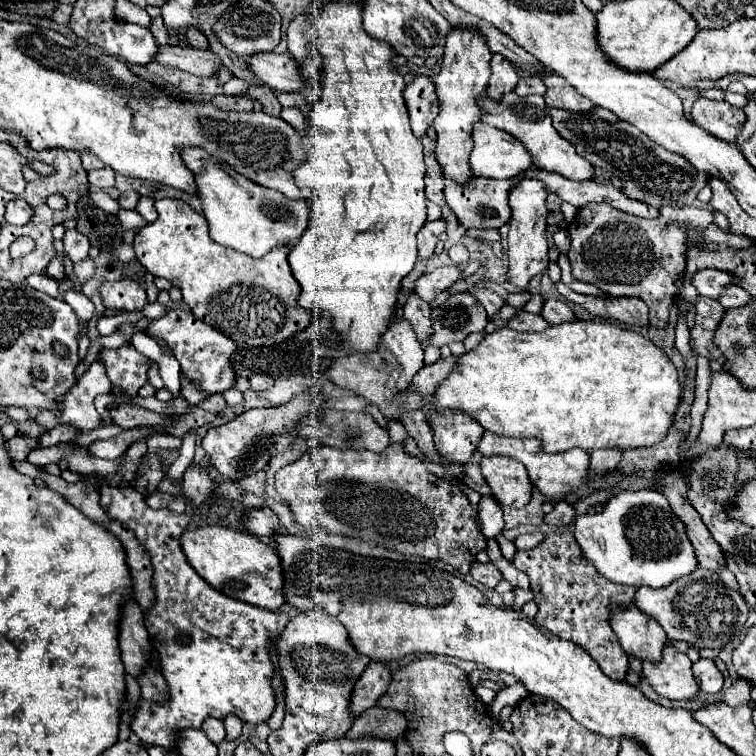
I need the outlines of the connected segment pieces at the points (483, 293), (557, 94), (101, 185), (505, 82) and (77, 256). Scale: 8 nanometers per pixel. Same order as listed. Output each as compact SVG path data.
M469 287L467 289L471 295L475 295L477 299L479 299L479 303L485 307L485 311L487 311L487 315L489 317L493 317L493 315L497 315L499 313L499 309L503 307L503 303L499 301L501 297L499 295L495 295L491 289L479 289L479 287Z
M547 75L545 79L547 93L545 93L545 103L547 107L559 107L559 109L569 109L569 111L589 111L593 109L593 103L589 99L581 99L565 79L559 75Z
M103 167L99 171L89 171L89 185L97 189L109 189L115 185L115 171L111 167Z
M495 53L491 59L491 79L489 79L487 95L491 99L501 99L503 93L509 93L515 89L517 81L519 81L519 75L517 75L515 63Z
M67 229L65 231L65 237L63 237L63 245L65 245L65 253L69 255L69 259L73 263L77 263L77 261L81 261L81 259L87 257L91 243L77 229Z

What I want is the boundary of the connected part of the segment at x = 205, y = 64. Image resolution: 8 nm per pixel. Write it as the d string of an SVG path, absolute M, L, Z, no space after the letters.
M159 45L159 51L153 57L153 61L161 63L163 67L183 69L201 77L215 75L215 71L221 65L221 59L215 57L211 49L199 51L193 47L179 47L179 45Z

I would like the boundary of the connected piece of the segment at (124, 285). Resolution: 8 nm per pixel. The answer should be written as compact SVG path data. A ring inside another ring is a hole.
M131 279L103 283L99 293L105 309L113 313L133 313L141 311L147 305L145 289Z

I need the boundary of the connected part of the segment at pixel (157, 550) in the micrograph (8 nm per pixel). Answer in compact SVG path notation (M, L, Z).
M103 485L99 487L99 505L103 511L119 521L121 525L127 525L133 529L137 541L145 547L145 551L151 557L153 565L153 591L155 591L155 601L151 607L145 611L145 627L149 627L151 643L159 653L159 665L163 679L167 683L169 697L167 701L155 703L147 699L139 699L135 707L135 715L131 719L131 731L139 735L139 739L147 745L153 747L165 747L173 749L175 739L179 731L183 729L201 729L201 723L205 717L217 717L225 719L227 715L237 715L245 723L261 723L267 721L275 709L275 693L271 689L271 675L273 667L267 655L267 639L277 637L285 625L287 625L287 613L283 611L267 611L259 609L255 605L231 599L215 591L209 583L205 583L195 569L187 563L179 537L189 525L189 515L187 513L173 513L169 509L151 509L147 505L147 497L137 491L135 487L109 487Z

